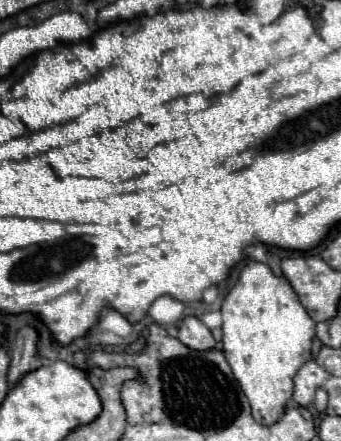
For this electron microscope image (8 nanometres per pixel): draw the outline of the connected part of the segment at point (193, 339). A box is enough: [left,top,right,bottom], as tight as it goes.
[179,318,215,350]

